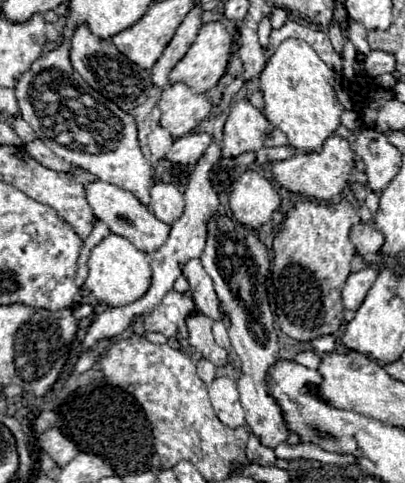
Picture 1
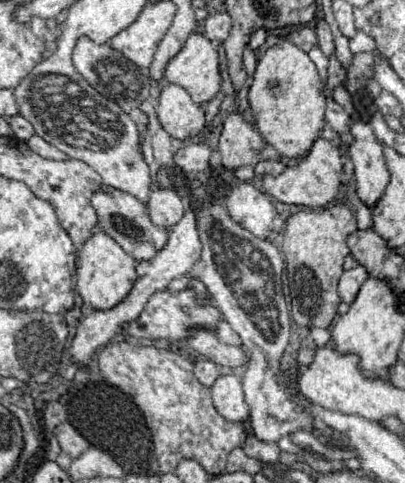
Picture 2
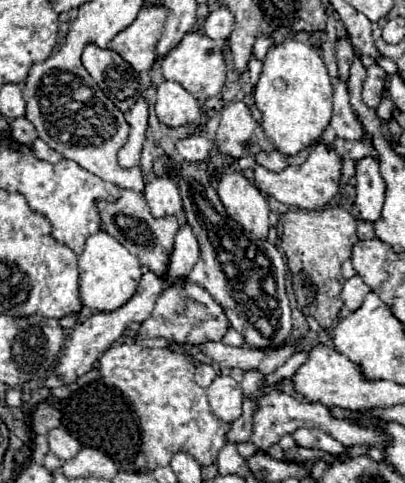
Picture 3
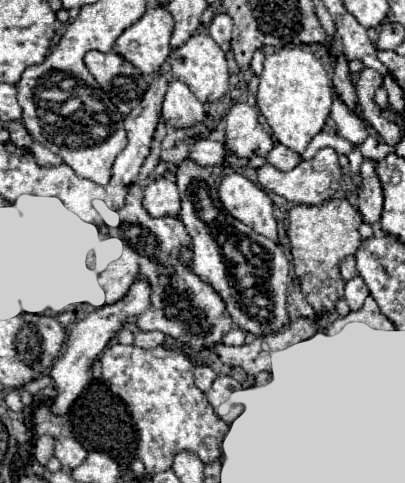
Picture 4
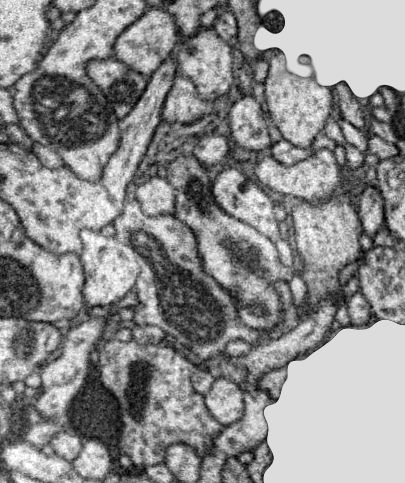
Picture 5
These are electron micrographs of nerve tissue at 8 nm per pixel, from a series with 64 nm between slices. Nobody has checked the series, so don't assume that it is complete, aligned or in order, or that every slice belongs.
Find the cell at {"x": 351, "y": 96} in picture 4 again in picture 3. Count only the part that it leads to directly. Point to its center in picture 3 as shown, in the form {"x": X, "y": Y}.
{"x": 345, "y": 54}

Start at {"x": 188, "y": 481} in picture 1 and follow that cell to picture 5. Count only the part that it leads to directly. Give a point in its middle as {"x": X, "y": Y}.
{"x": 182, "y": 461}

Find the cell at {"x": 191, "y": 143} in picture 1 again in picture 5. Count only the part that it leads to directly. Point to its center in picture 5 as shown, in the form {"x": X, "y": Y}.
{"x": 211, "y": 150}

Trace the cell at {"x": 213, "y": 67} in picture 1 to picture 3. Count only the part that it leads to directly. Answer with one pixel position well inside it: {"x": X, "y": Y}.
{"x": 194, "y": 62}

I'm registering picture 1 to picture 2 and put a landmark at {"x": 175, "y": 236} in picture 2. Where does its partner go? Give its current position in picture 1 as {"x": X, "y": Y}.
{"x": 178, "y": 229}

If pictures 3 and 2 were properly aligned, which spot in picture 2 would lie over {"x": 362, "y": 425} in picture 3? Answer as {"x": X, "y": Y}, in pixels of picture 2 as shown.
{"x": 349, "y": 434}

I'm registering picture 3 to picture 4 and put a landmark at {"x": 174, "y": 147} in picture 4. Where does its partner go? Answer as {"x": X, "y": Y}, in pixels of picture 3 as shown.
{"x": 170, "y": 143}

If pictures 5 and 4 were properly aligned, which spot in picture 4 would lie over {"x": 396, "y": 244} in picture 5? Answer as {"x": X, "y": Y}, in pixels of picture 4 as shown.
{"x": 396, "y": 237}

